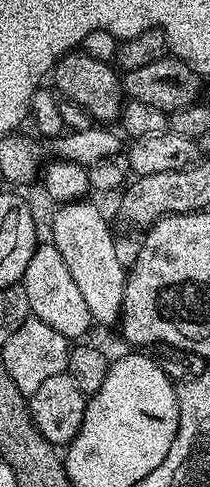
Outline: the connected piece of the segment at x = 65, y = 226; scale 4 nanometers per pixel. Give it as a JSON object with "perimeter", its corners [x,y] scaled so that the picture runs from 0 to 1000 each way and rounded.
{"perimeter":[[[271,439],[233,456],[233,491],[229,503],[295,538],[300,550],[338,567],[343,581],[357,583],[362,598],[395,608],[395,624],[414,624],[414,637],[443,659],[448,680],[490,678],[519,682],[571,667],[576,661],[576,583],[581,583],[581,548],[557,548],[557,530],[533,522],[524,499],[481,491],[476,478],[448,474],[429,450],[386,439]]]}

